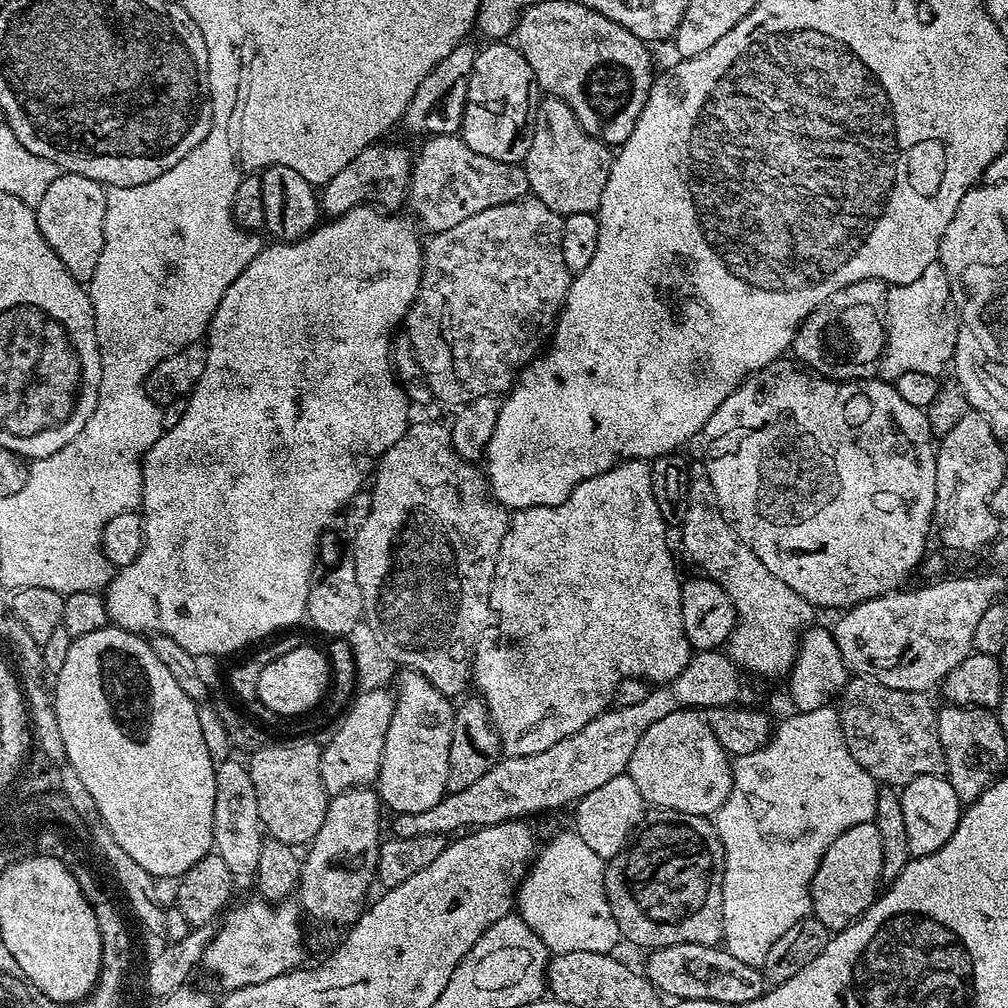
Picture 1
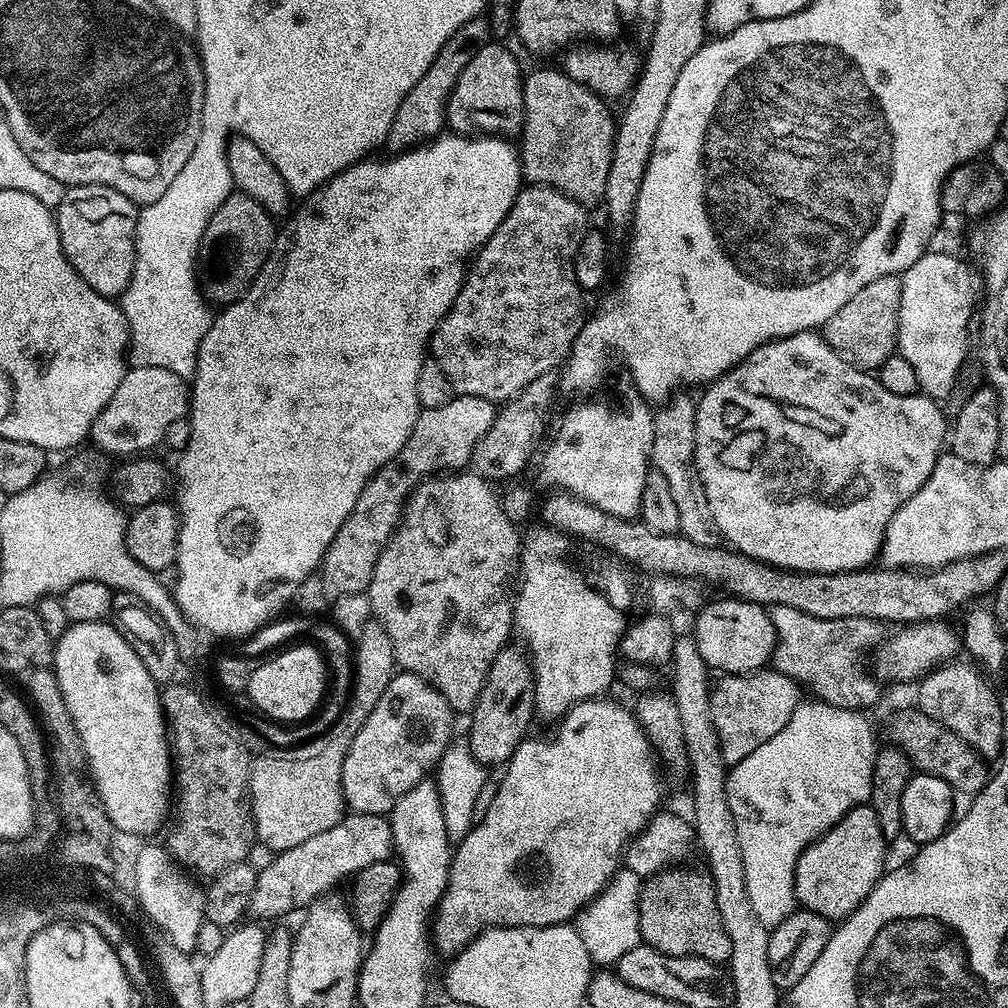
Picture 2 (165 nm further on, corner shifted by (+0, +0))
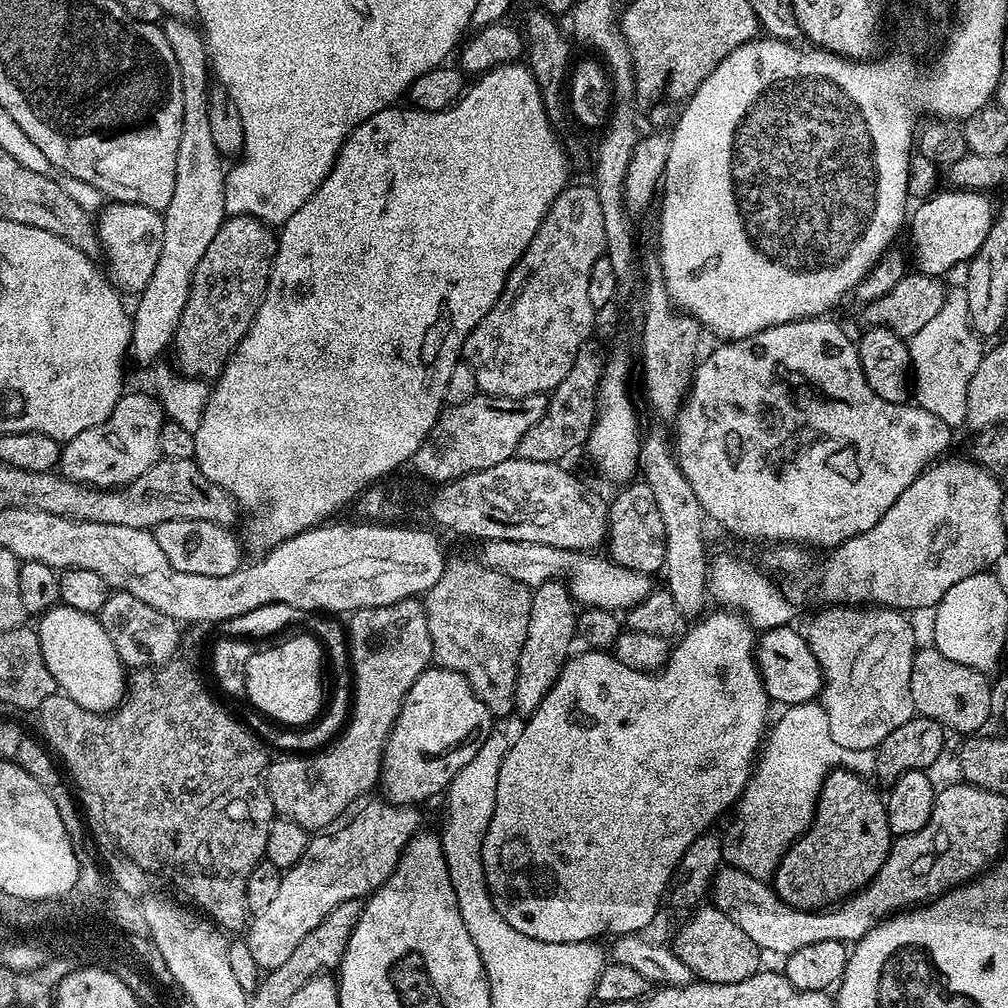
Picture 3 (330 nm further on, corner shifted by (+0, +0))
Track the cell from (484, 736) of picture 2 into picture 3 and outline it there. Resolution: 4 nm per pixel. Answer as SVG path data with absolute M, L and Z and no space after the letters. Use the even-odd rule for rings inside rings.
M551 580L532 589L530 626L526 626L526 642L522 642L522 654L518 658L516 698L514 708L527 718L543 702L546 694L559 678L561 670L570 659L572 643L577 643L576 617L578 605L568 592L563 580Z

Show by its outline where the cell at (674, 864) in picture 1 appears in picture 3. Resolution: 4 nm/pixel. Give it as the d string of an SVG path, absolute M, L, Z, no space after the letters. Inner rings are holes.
M714 906L702 907L697 907L693 916L677 930L674 943L678 958L690 966L693 977L711 984L737 984L742 978L750 978L761 971L762 953L750 938L746 938L746 933Z

